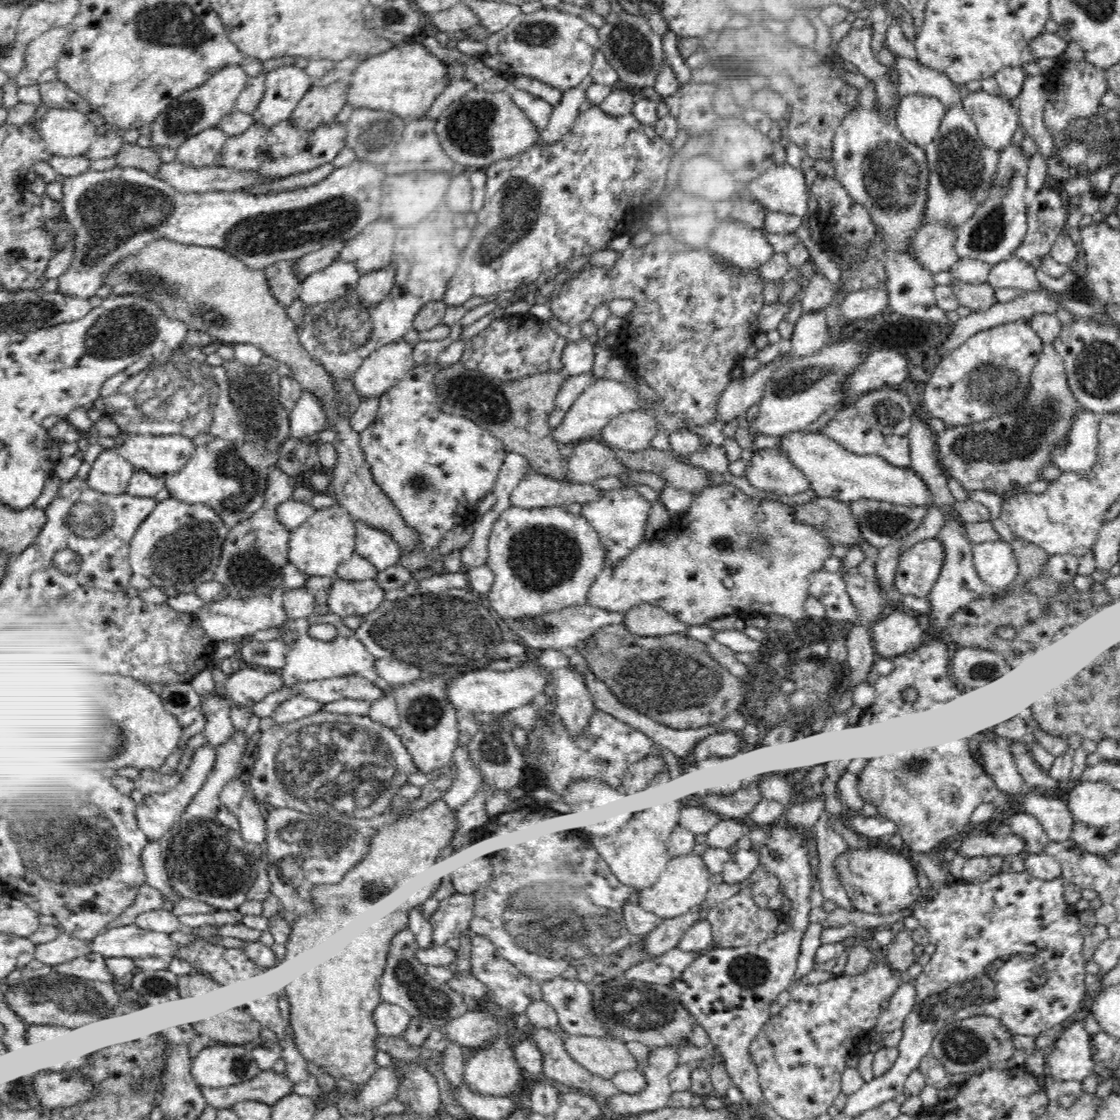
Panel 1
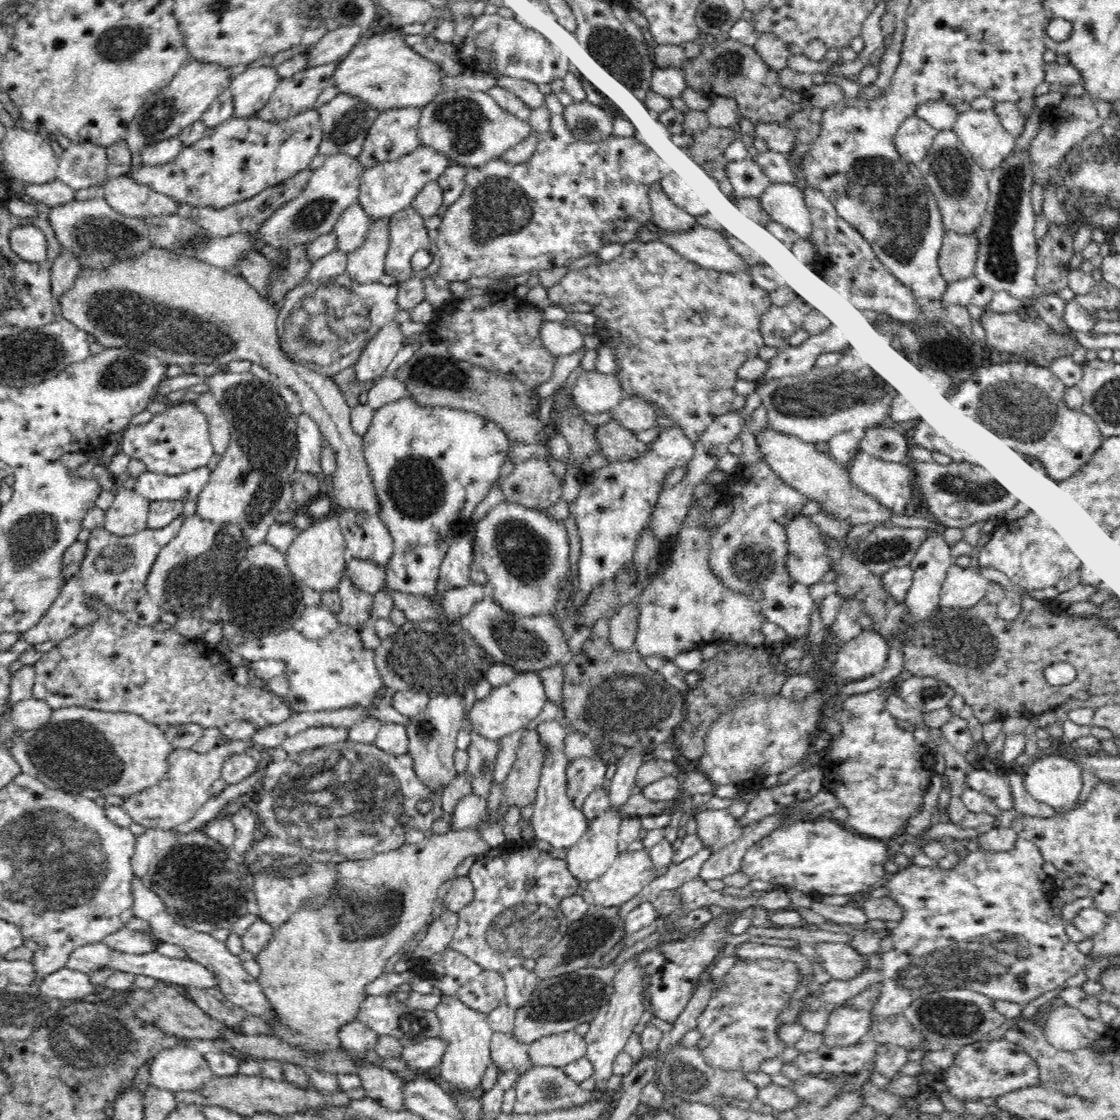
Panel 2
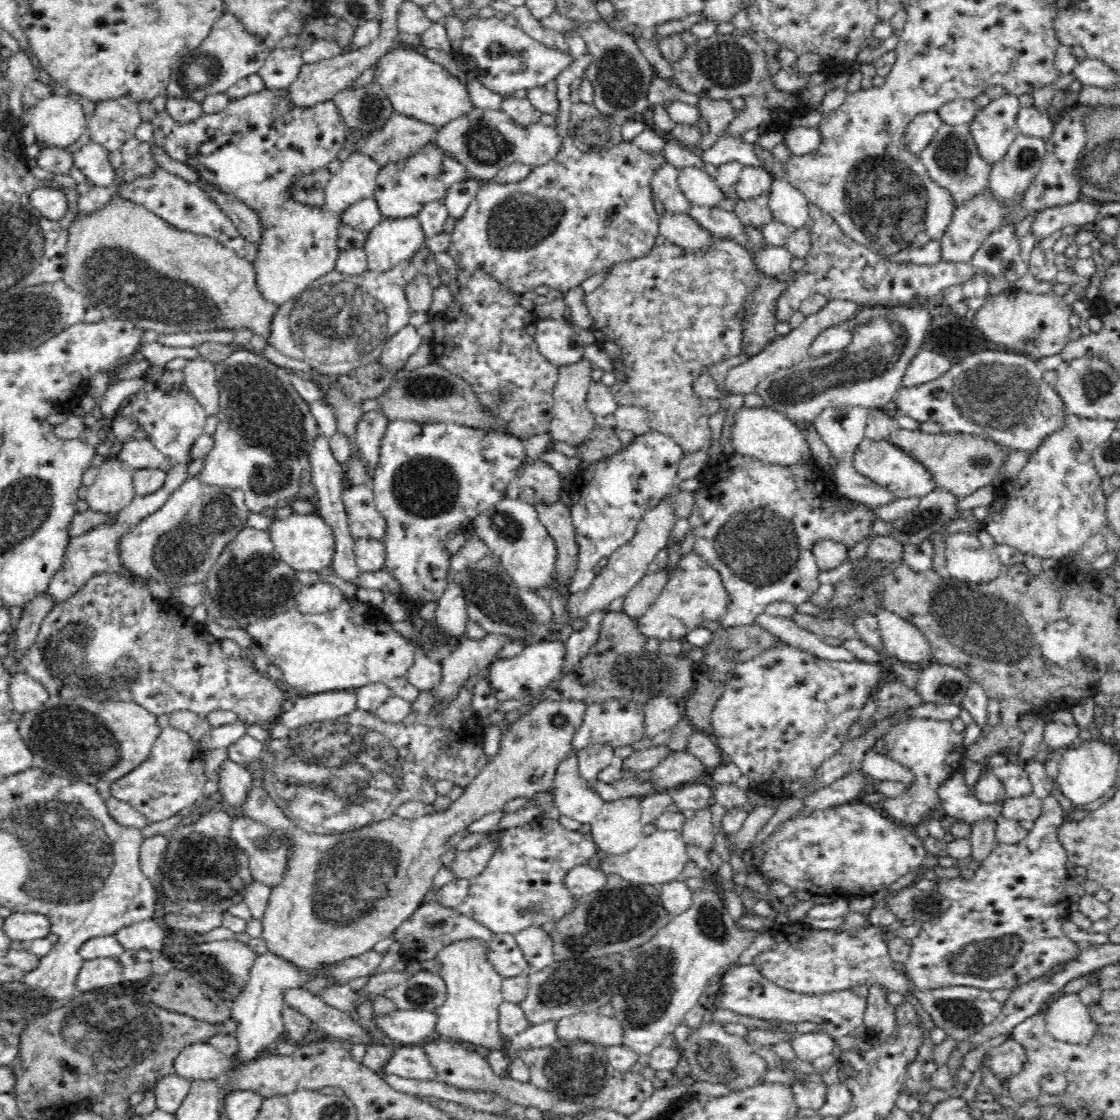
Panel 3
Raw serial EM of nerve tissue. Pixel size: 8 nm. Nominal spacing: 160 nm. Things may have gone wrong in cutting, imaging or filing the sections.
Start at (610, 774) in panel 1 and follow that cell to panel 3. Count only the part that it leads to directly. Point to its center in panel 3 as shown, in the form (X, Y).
(592, 761)

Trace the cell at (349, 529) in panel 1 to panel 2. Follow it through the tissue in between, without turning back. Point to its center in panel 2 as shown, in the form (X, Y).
(318, 557)

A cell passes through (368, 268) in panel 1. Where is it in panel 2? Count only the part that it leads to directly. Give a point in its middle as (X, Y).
(352, 227)

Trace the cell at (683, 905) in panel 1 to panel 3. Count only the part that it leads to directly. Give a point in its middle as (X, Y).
(659, 860)

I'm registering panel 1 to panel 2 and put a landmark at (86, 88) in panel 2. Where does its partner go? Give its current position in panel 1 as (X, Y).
(125, 61)

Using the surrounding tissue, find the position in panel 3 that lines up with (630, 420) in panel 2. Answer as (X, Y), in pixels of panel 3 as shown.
(634, 431)

